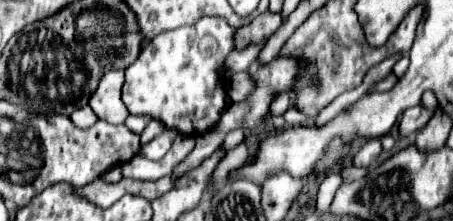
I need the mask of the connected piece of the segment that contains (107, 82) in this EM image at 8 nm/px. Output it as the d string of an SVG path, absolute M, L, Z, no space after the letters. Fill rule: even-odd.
M114 70L106 72L96 88L96 92L90 96L90 108L100 120L106 120L110 124L124 124L128 118L128 108L124 106L120 98L120 88L124 84L124 72Z

